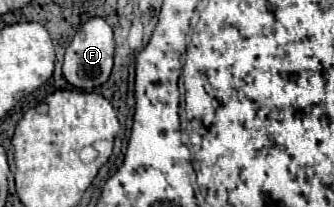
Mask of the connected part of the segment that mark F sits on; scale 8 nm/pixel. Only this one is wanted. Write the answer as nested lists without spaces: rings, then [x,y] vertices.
[[[91,18],[81,26],[81,30],[73,36],[71,44],[65,50],[65,62],[63,62],[65,80],[71,86],[87,92],[99,88],[101,84],[107,82],[113,70],[113,50],[115,50],[115,42],[113,42],[111,26],[103,18]]]

